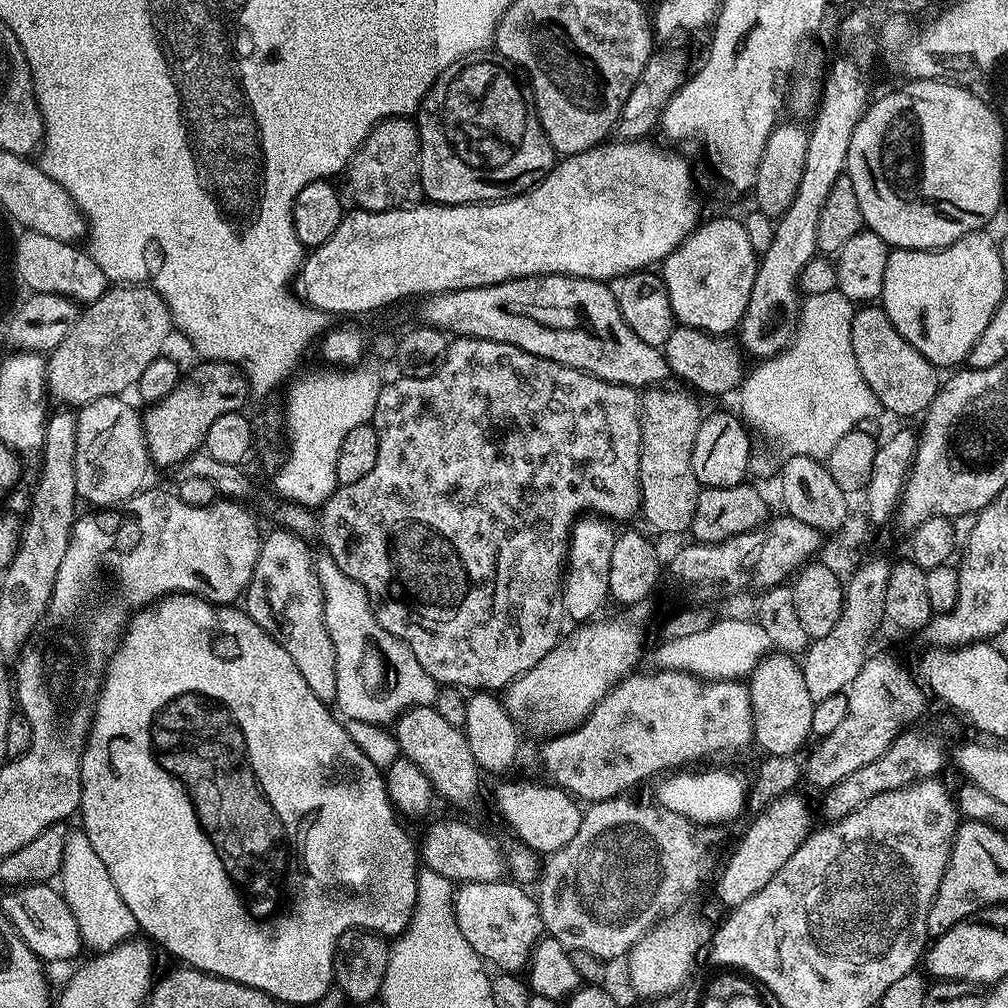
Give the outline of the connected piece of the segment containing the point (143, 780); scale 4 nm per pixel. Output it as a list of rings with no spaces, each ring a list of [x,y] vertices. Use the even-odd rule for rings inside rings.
[[[173,594],[165,597],[164,600],[149,610],[133,615],[118,653],[109,661],[104,686],[101,689],[96,708],[96,718],[92,723],[92,733],[88,736],[87,747],[84,748],[82,762],[80,763],[78,820],[84,823],[81,824],[82,830],[86,834],[86,838],[90,838],[90,846],[94,846],[98,858],[102,858],[102,862],[106,865],[106,870],[110,870],[110,879],[114,882],[114,886],[118,886],[118,894],[122,894],[122,902],[126,902],[126,906],[130,906],[130,914],[134,914],[137,929],[141,933],[145,932],[149,936],[147,939],[153,945],[161,944],[170,955],[177,956],[180,959],[177,961],[181,965],[196,968],[200,972],[208,972],[212,976],[220,976],[223,980],[233,980],[239,984],[245,984],[254,990],[262,990],[281,1005],[316,1005],[326,993],[333,991],[334,973],[332,967],[336,961],[336,943],[346,929],[362,928],[385,938],[395,938],[408,929],[408,923],[416,909],[418,874],[422,867],[422,856],[418,851],[417,841],[416,844],[412,841],[411,834],[400,825],[399,819],[401,817],[398,815],[395,805],[392,804],[392,798],[388,795],[388,790],[384,785],[382,768],[375,765],[363,750],[355,744],[354,739],[347,733],[343,723],[338,719],[337,713],[325,701],[320,700],[318,694],[314,694],[314,690],[310,690],[310,686],[306,686],[298,666],[294,666],[294,658],[290,658],[290,654],[286,654],[286,650],[282,650],[279,642],[265,628],[258,626],[258,622],[254,622],[254,618],[250,618],[247,611],[236,606],[211,604],[210,601],[203,600],[201,596]]]

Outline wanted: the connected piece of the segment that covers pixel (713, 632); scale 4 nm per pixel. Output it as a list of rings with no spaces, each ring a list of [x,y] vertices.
[[[713,619],[706,630],[698,634],[689,634],[687,638],[676,638],[664,640],[661,648],[657,650],[656,656],[660,659],[659,667],[674,672],[693,672],[696,676],[709,680],[740,680],[747,677],[756,669],[756,665],[773,651],[773,645],[766,630],[755,619],[749,620],[720,620]]]

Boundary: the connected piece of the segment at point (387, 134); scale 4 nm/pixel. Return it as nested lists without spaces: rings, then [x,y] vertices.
[[[408,118],[384,120],[352,156],[346,178],[354,186],[358,205],[365,212],[414,208],[425,199],[420,181],[420,129]]]

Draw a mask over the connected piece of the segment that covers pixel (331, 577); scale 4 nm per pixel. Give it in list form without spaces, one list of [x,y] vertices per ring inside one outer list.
[[[323,559],[316,560],[316,573],[324,591],[326,630],[330,630],[330,642],[334,642],[338,662],[338,690],[334,704],[339,715],[384,726],[395,721],[407,708],[435,705],[437,682],[422,670],[422,662],[418,662],[410,646],[394,638],[394,634],[374,618],[366,590],[358,586],[354,578],[342,574],[338,562]]]

